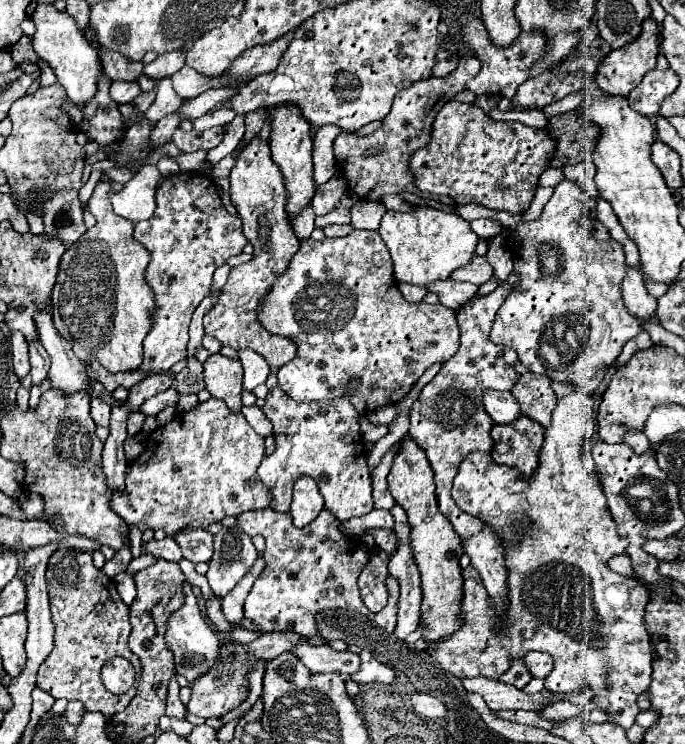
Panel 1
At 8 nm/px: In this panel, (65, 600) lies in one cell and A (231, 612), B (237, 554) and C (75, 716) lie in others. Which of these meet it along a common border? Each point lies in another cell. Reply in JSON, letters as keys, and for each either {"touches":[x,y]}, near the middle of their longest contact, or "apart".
{"A":"apart","B":"apart","C":{"touches":[80,702]}}

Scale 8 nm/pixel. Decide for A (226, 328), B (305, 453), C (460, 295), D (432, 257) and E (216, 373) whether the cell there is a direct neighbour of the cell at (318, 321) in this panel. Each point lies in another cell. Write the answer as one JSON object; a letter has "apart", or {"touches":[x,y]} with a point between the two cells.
{"A":{"touches":[276,333]},"B":{"touches":[328,399]},"C":{"touches":[447,307]},"D":{"touches":[389,255]},"E":"apart"}

